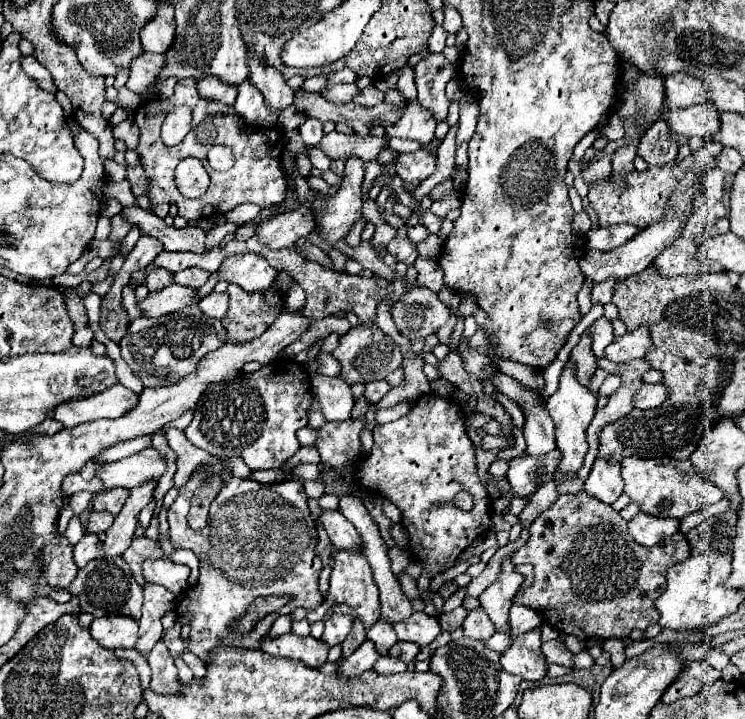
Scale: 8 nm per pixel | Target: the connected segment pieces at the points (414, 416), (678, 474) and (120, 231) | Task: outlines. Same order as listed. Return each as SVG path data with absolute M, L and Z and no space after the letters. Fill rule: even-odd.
M433 394L423 396L417 400L409 416L389 424L377 424L373 450L363 462L359 462L355 476L365 488L379 490L387 500L401 508L401 522L409 532L413 554L429 564L433 576L451 568L455 558L477 536L489 530L491 504L487 504L487 490L477 474L475 448L465 434L461 406L451 398L439 398ZM459 490L467 490L475 496L471 512L453 504Z
M627 458L621 464L621 474L625 480L625 494L641 506L643 512L659 518L677 518L681 520L687 514L693 514L699 508L711 506L723 498L719 488L711 480L703 480L689 460L641 460Z
M121 212L111 218L111 224L113 224L113 230L109 234L109 240L113 240L113 242L121 242L127 236L127 232L131 230L131 222Z

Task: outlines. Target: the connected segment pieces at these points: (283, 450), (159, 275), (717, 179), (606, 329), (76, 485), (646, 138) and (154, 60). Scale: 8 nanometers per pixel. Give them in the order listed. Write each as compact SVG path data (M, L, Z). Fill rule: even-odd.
M285 358L261 366L257 372L239 372L231 380L209 384L197 406L193 420L185 428L187 440L217 458L239 456L253 470L279 468L299 448L297 430L307 426L311 386L303 364Z
M153 262L145 266L145 284L147 284L149 292L159 292L159 290L171 286L175 282L173 276L175 276L173 272L169 272L169 270L153 264Z
M719 168L711 170L711 174L705 178L707 192L709 192L713 198L721 198L721 196L723 196L723 184L725 184L725 172L719 170Z
M601 316L593 326L591 326L591 336L593 336L593 352L597 358L603 356L605 346L613 340L613 328L605 316Z
M85 470L77 472L75 476L67 476L67 480L63 480L63 492L75 494L75 492L81 492L81 490L99 492L99 490L103 490L103 482L95 476L85 476Z
M657 120L643 134L637 150L647 164L667 164L677 156L677 142L665 120Z
M141 54L133 58L129 68L131 76L129 76L127 88L133 90L135 94L143 94L155 82L155 76L159 74L161 66L163 66L161 54Z

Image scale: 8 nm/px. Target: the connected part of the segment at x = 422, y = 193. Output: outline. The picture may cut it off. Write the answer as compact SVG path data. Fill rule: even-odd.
M457 126L449 128L447 136L439 144L439 148L437 148L439 170L435 174L431 174L429 178L425 178L421 182L421 186L417 188L417 192L413 192L413 198L417 202L421 202L437 184L441 184L445 180L453 180L453 174L455 174L455 134L457 134Z

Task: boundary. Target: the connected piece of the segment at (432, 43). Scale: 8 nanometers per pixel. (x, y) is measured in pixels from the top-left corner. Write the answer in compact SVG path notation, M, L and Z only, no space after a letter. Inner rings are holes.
M435 24L429 36L429 52L443 52L445 48L445 40L447 40L447 30L443 28L443 24Z

